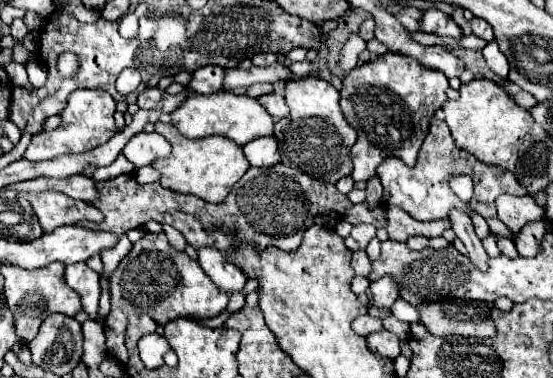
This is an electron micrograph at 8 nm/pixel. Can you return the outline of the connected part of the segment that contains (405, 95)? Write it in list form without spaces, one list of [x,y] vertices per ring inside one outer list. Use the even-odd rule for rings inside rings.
[[[385,53],[347,73],[341,89],[341,111],[357,131],[357,143],[351,147],[355,165],[351,177],[355,181],[369,181],[389,157],[399,157],[409,167],[415,167],[429,121],[447,101],[447,87],[447,77],[441,71],[419,67],[417,59],[399,53]]]

